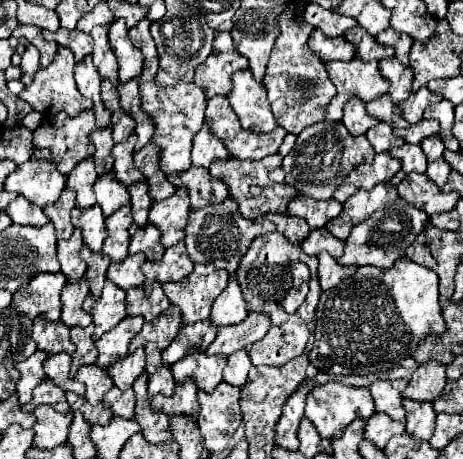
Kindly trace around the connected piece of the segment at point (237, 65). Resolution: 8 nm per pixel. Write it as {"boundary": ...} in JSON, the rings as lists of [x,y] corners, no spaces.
{"boundary":[[[218,32],[218,34],[216,34],[216,40],[214,40],[214,44],[212,44],[210,56],[206,58],[204,64],[200,64],[200,66],[196,68],[194,82],[196,82],[196,86],[200,86],[200,88],[204,90],[206,98],[214,98],[214,96],[218,96],[218,94],[226,96],[226,94],[232,90],[232,74],[234,74],[236,70],[244,70],[244,68],[248,68],[248,60],[246,60],[242,54],[236,52],[230,34],[228,34],[228,32]]]}

